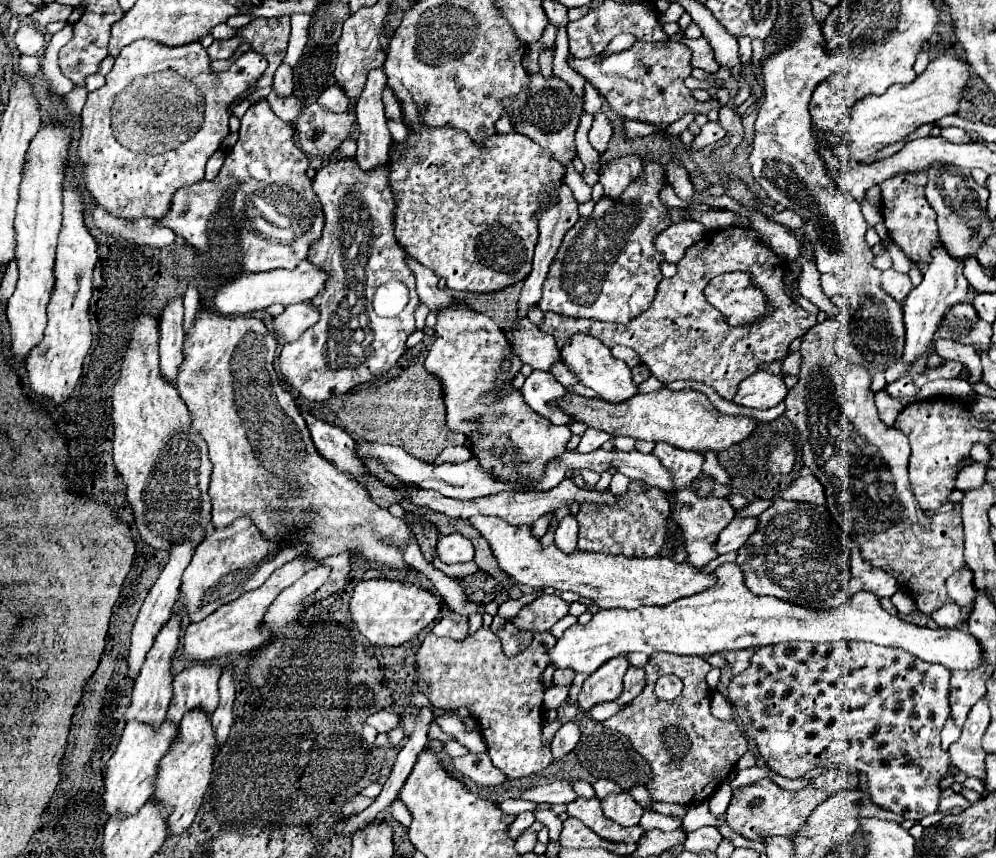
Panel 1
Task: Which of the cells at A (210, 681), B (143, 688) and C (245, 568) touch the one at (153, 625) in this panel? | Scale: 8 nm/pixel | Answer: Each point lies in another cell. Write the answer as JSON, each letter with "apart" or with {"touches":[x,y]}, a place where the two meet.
{"A":"apart","B":{"touches":[151,646]},"C":{"touches":[183,573]}}

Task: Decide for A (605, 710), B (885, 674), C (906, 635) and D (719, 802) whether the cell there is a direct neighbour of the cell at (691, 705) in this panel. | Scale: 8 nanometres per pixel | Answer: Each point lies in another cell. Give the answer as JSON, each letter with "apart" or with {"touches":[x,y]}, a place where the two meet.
{"A":{"touches":[613,714]},"B":{"touches":[743,733]},"C":{"touches":[677,653]},"D":{"touches":[716,789]}}

